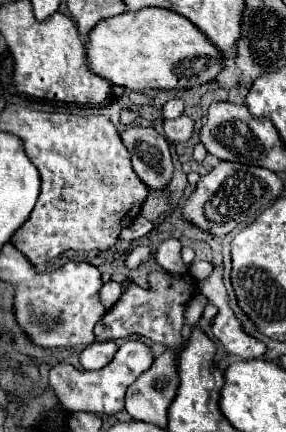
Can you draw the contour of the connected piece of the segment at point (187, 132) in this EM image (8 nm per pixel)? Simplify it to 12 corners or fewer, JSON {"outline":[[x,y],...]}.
{"outline":[[187,116],[163,120],[169,142],[185,142],[193,134]]}

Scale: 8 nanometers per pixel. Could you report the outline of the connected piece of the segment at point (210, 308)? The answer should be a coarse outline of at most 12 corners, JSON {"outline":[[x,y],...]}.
{"outline":[[213,304],[205,306],[198,326],[211,338],[209,322],[217,316],[217,308]]}

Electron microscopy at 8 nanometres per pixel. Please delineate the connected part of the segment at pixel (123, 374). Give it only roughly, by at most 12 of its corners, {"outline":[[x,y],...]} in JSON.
{"outline":[[143,342],[109,366],[57,364],[49,384],[65,410],[115,416],[125,390],[153,364]]}

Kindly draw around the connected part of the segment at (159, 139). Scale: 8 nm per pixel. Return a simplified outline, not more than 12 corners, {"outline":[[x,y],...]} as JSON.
{"outline":[[127,126],[121,140],[149,190],[173,174],[167,140],[153,126]]}

